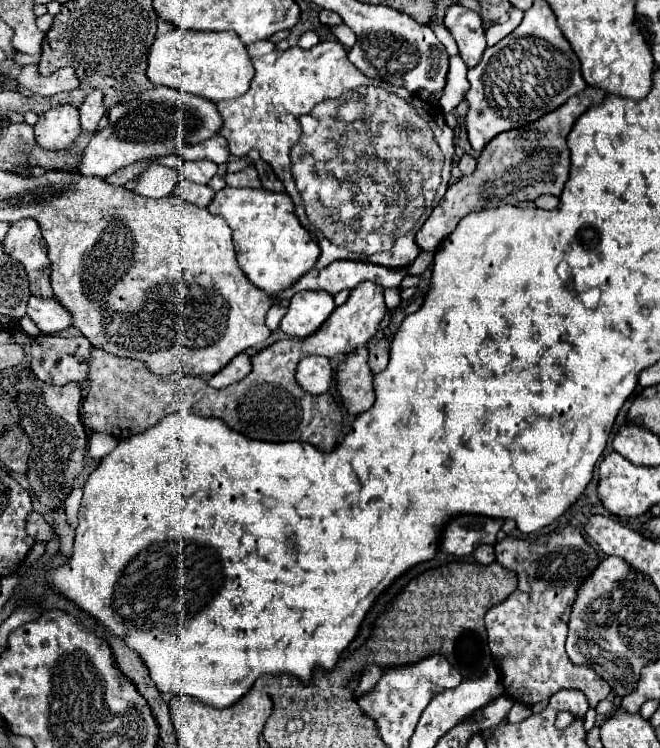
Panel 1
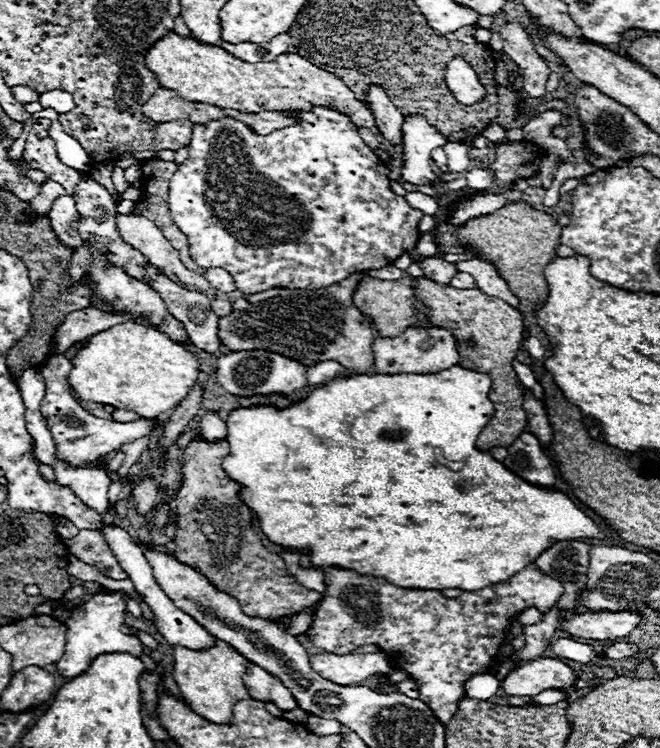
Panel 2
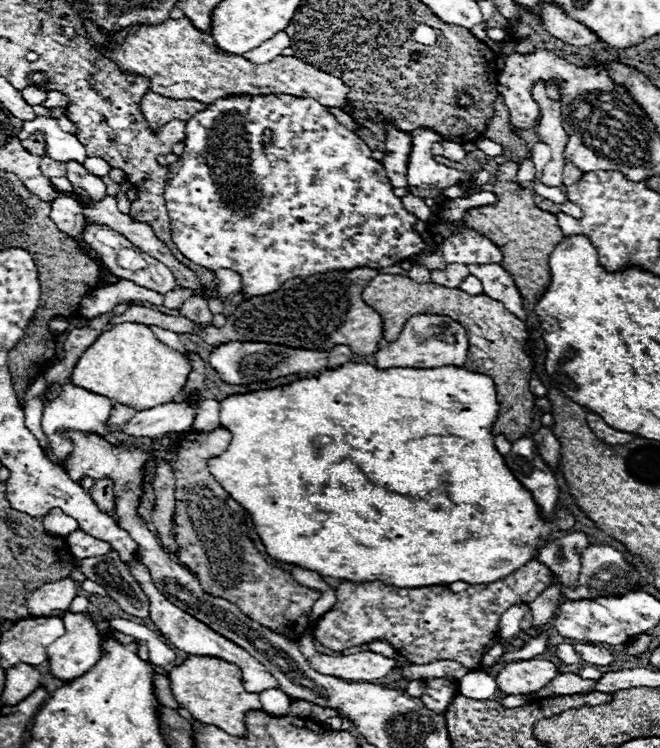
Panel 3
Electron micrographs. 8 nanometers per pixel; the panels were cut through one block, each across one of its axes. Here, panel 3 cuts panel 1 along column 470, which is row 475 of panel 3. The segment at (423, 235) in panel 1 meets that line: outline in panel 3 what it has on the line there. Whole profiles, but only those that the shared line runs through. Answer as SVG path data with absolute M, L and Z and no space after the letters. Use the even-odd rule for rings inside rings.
M218 426L212 432L188 430L178 438L178 456L172 460L176 476L176 512L172 522L174 538L178 542L176 556L198 578L204 592L226 598L254 622L296 642L310 628L312 606L322 592L298 584L288 572L270 566L262 554L256 552L248 538L250 516L214 480L206 464L210 456L222 454L230 440L232 434L224 426Z

